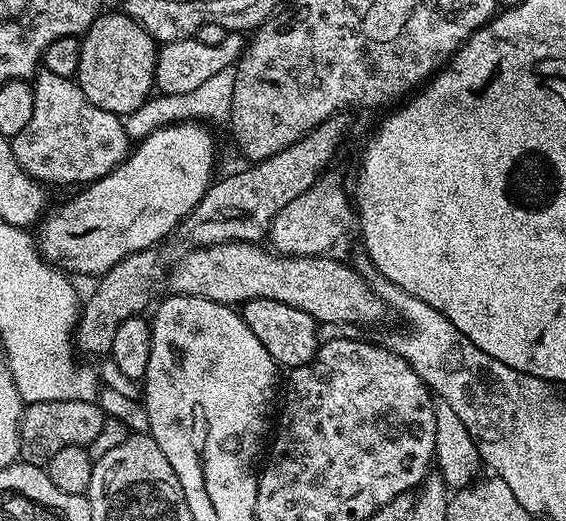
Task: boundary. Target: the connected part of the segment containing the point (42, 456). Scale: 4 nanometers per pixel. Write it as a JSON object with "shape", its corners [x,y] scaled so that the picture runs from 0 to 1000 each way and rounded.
{"shape":[[[118,768],[117,772],[60,772],[44,781],[35,804],[35,875],[48,889],[83,893],[102,864],[117,856],[147,860],[180,833],[187,804],[175,775],[159,768]]]}

